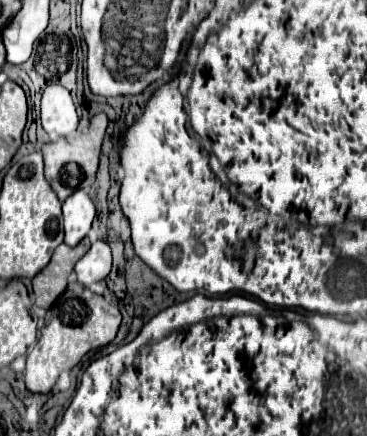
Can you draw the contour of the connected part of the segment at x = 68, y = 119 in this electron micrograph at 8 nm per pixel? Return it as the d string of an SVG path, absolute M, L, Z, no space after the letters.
M48 85L42 93L42 127L52 137L66 137L76 131L78 115L70 91L62 85Z

